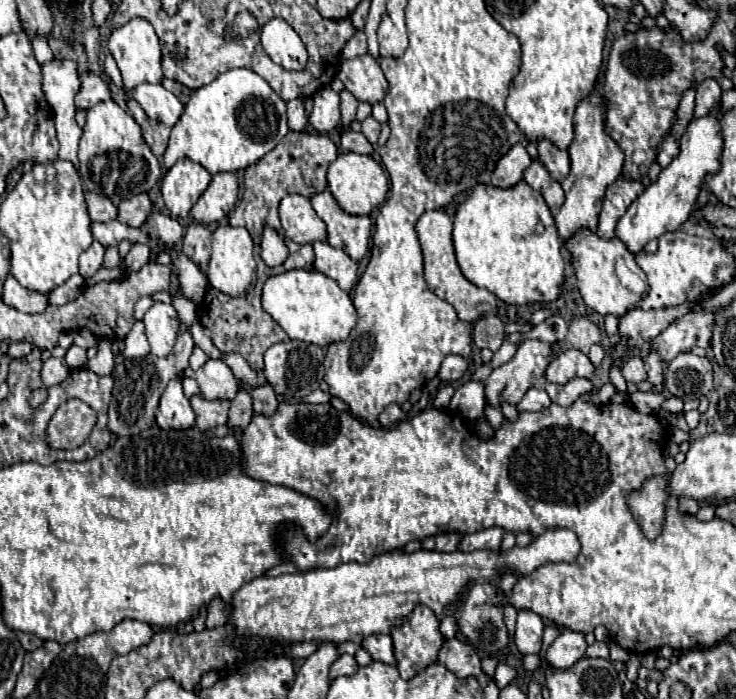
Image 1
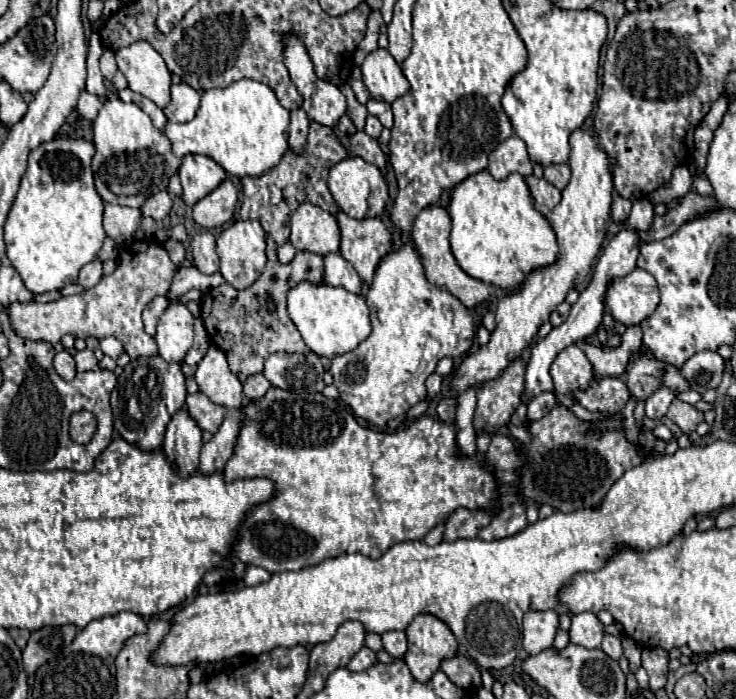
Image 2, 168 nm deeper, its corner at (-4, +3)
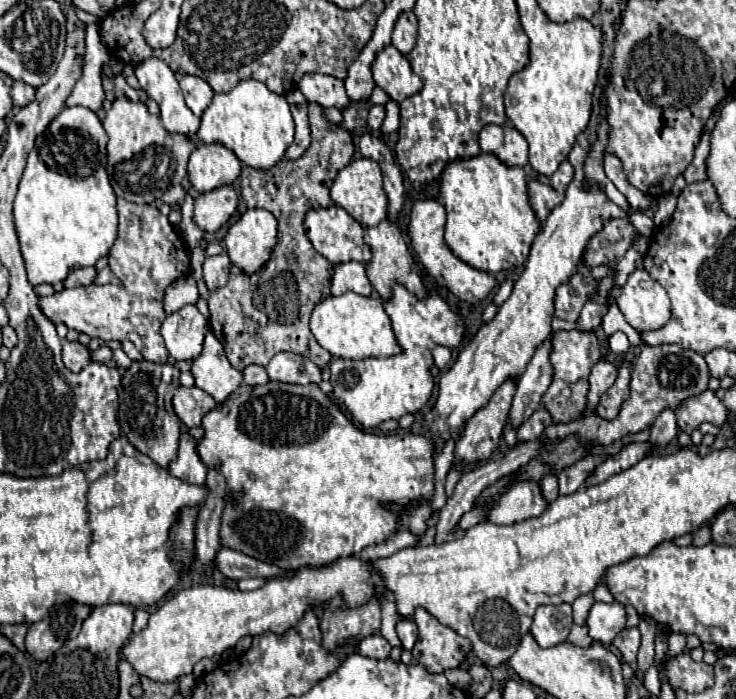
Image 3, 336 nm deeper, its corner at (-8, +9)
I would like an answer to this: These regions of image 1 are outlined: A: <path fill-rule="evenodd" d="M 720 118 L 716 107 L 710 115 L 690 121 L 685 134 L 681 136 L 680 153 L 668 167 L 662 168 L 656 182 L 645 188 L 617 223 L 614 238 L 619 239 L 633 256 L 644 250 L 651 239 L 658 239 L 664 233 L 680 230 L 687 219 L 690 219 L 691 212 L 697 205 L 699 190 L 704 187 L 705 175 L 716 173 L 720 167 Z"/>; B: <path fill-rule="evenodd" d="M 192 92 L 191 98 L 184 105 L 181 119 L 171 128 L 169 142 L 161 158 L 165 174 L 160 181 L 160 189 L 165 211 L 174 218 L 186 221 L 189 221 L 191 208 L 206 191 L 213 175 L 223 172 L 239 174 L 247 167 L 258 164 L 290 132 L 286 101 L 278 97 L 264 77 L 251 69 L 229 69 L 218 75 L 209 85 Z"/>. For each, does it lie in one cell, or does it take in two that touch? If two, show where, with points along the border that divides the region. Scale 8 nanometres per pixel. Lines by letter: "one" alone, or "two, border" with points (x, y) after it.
A: one
B: two, border (165, 171), (179, 158), (186, 157), (198, 162), (211, 176)

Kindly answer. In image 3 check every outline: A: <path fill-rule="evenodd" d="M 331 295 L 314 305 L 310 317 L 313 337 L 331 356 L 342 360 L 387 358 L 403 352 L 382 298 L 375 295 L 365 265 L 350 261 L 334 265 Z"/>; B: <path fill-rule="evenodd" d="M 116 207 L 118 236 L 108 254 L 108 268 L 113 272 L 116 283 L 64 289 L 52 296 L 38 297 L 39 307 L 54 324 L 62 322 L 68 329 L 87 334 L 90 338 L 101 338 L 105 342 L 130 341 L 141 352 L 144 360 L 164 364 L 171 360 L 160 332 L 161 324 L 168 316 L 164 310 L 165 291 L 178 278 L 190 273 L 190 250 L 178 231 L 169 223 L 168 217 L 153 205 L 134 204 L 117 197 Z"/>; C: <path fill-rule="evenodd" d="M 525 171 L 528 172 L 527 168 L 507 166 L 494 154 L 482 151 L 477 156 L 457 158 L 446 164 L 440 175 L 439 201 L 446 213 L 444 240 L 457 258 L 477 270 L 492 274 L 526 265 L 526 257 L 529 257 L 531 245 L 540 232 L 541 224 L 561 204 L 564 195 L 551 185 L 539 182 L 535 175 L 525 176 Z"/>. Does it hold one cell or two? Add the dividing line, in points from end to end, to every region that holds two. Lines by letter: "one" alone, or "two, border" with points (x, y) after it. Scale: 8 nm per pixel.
A: two, border (374, 294), (365, 296), (355, 291), (345, 291), (338, 295), (331, 295)
B: one
C: two, border (529, 176), (526, 183), (528, 204), (541, 223)

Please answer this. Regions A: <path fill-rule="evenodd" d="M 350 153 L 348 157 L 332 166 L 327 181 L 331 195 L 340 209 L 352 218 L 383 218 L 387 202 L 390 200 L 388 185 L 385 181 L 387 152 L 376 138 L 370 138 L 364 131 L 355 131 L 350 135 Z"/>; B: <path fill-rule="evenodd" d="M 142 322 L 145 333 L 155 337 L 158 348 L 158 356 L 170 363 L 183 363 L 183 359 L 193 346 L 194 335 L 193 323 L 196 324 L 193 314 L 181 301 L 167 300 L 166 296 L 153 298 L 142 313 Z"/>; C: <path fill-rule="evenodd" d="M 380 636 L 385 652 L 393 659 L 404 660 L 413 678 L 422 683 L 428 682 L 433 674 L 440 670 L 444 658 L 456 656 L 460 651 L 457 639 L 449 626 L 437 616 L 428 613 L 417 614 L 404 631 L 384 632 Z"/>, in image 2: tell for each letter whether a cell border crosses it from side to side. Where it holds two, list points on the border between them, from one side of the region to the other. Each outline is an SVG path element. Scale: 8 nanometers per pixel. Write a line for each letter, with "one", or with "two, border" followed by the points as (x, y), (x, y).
A: two, border (349, 154), (360, 155), (384, 173)
B: two, border (173, 302), (157, 318), (155, 336)
C: two, border (404, 630), (407, 644), (402, 658)

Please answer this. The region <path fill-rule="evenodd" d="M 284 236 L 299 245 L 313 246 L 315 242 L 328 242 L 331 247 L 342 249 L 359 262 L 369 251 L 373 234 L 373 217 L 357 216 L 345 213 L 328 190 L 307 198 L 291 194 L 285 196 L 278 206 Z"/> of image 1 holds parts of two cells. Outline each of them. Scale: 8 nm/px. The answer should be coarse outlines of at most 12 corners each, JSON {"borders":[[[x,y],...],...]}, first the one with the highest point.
{"borders":[[[328,190],[310,197],[329,245],[361,261],[373,217],[345,213]],[[310,198],[278,206],[284,236],[299,245],[328,242]]]}

